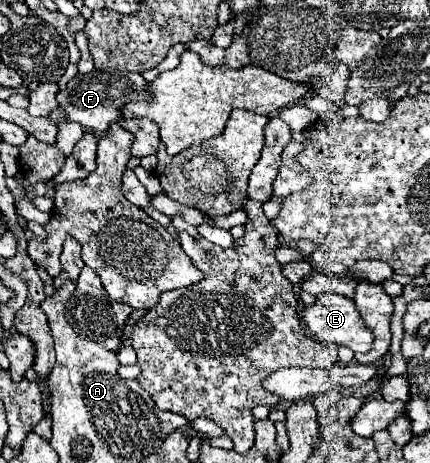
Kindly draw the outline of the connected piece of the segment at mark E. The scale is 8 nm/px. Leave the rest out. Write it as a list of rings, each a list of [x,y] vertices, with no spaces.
[[[321,294],[315,300],[315,304],[301,310],[301,320],[311,330],[311,334],[315,334],[325,344],[347,346],[353,352],[367,352],[373,344],[373,334],[357,314],[357,308],[351,298],[337,296],[337,294]]]

